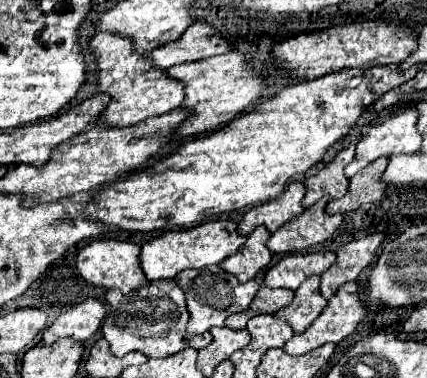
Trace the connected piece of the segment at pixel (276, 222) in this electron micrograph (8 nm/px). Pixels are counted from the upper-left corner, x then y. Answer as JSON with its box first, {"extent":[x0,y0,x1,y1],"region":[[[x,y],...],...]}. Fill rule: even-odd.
{"extent":[239,181,305,237],"region":[[[293,181],[277,201],[273,199],[247,211],[239,223],[239,233],[247,237],[259,225],[265,225],[271,233],[277,231],[281,225],[285,225],[287,221],[295,219],[305,211],[301,205],[303,195],[305,195],[305,185],[301,181]]]}

